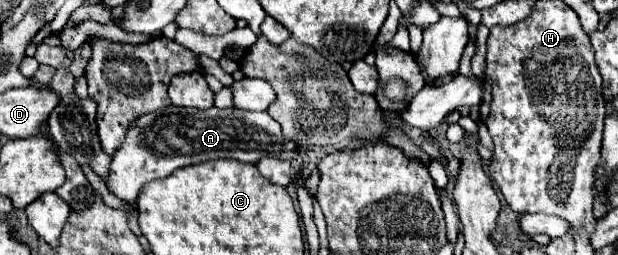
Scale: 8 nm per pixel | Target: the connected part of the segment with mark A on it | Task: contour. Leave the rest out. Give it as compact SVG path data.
M175 107L159 113L147 113L129 129L125 143L117 149L111 161L111 173L105 181L107 189L127 203L135 203L141 187L153 179L171 175L175 169L199 165L213 159L237 159L243 163L257 163L261 157L277 157L293 161L301 153L299 145L285 141L281 125L269 113L249 113L247 109L189 109Z

